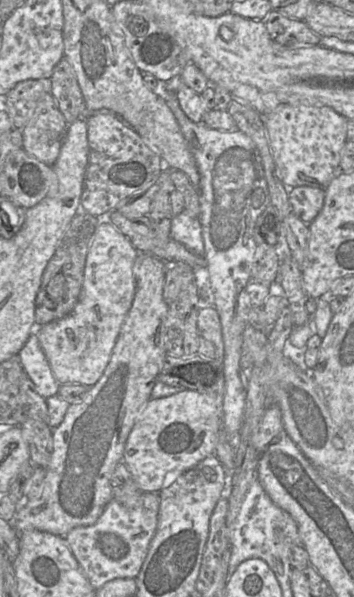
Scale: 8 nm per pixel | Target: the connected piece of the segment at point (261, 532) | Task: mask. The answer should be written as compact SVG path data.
M257 479L252 482L236 519L229 526L228 538L230 541L230 558L227 580L240 563L252 558L264 560L275 574L276 579L280 579L281 569L283 569L283 575L287 575L286 579L290 579L292 567L289 555L291 549L294 546L302 545L297 524L287 512L272 502Z

